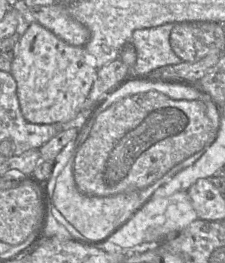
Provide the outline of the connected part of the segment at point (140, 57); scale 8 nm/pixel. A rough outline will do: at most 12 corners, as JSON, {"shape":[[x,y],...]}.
{"shape":[[174,24],[133,32],[133,72],[182,62],[170,45]]}

